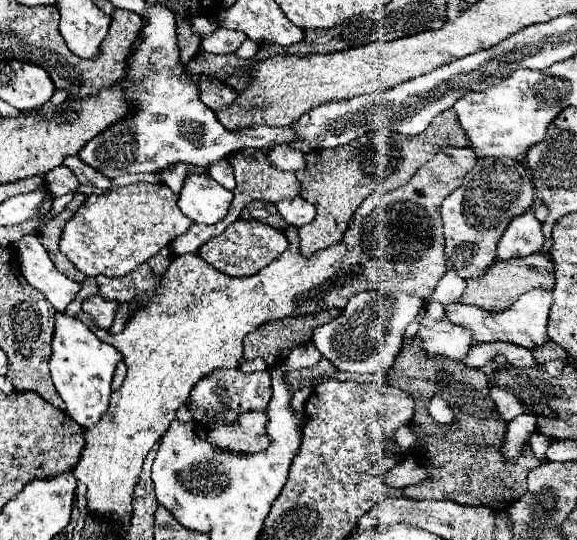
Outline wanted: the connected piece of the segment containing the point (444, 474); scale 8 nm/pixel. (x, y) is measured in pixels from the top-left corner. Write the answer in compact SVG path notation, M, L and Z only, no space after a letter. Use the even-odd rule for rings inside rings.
M414 337L410 345L402 347L400 355L396 357L394 367L388 371L388 383L403 391L408 391L416 399L416 409L410 421L410 429L416 435L416 447L414 447L418 453L416 459L420 461L420 465L428 469L428 477L424 481L420 481L414 489L402 491L406 499L436 499L436 501L454 501L462 505L488 505L500 511L526 493L526 475L532 471L532 467L540 465L542 461L534 457L530 445L526 445L524 457L520 457L520 461L506 461L506 463L502 461L500 449L502 449L502 439L506 433L506 423L500 421L500 415L496 413L494 401L490 399L488 377L482 371L468 369L462 363L446 359L446 357L428 357L424 349L420 349L420 341L416 341ZM432 397L446 399L446 403L454 411L454 421L450 425L440 425L430 415L428 407L430 407Z

